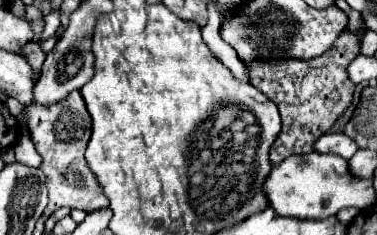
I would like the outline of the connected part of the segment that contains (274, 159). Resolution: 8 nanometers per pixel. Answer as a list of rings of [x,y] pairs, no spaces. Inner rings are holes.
[[[343,31],[343,35],[335,41],[335,45],[321,55],[319,59],[311,61],[257,61],[249,63],[249,77],[251,85],[265,93],[279,109],[281,115],[281,135],[271,145],[269,157],[271,163],[281,163],[289,155],[297,153],[311,153],[313,141],[323,135],[335,119],[349,107],[353,97],[353,83],[347,75],[349,63],[359,55],[359,41],[351,31]]]

